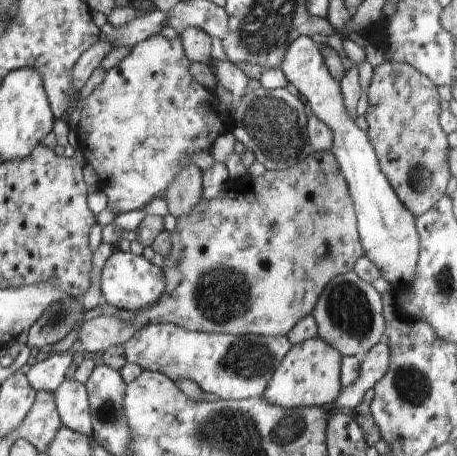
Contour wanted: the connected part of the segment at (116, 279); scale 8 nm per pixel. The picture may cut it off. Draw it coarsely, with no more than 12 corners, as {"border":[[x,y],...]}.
{"border":[[114,251],[101,275],[103,302],[126,313],[153,305],[164,273],[142,255]]}

